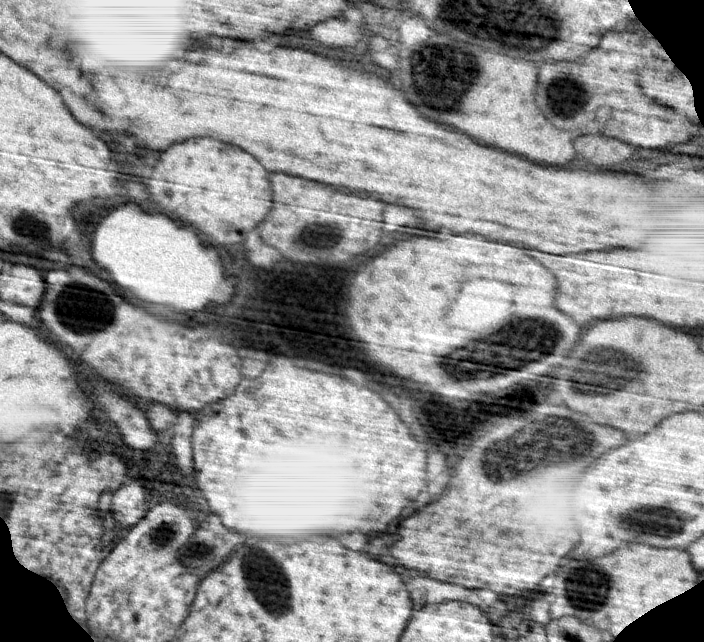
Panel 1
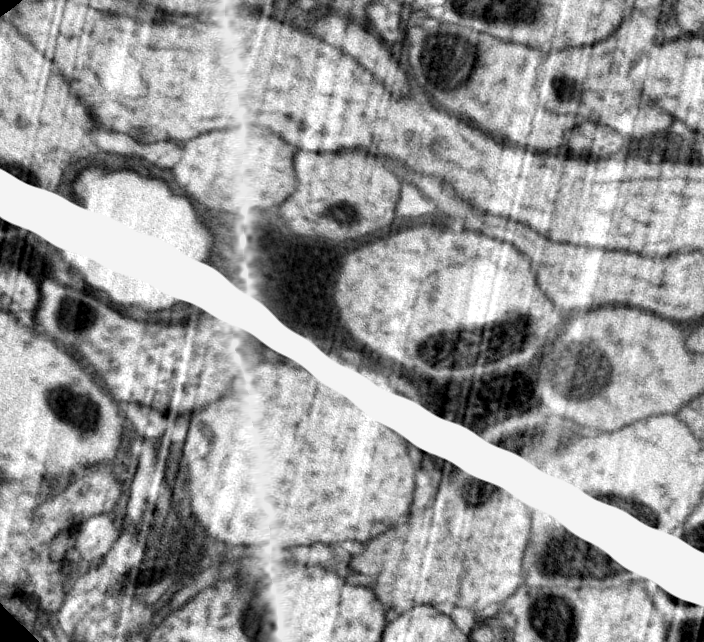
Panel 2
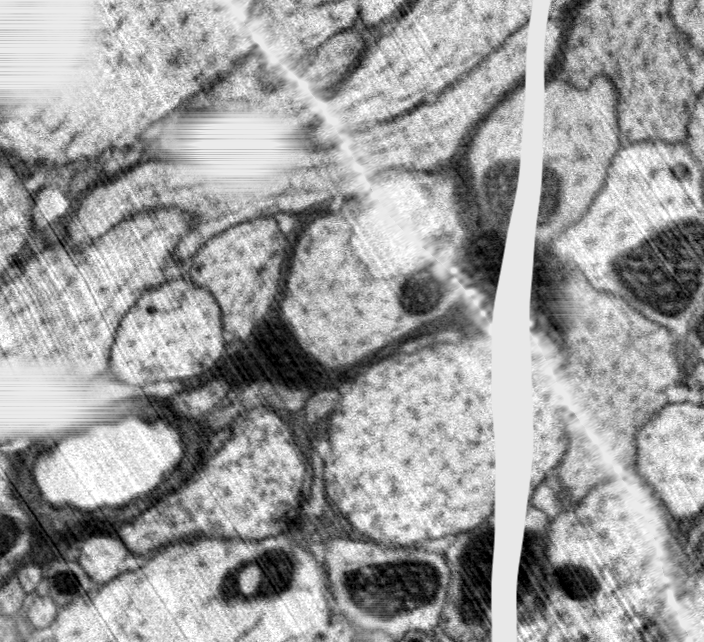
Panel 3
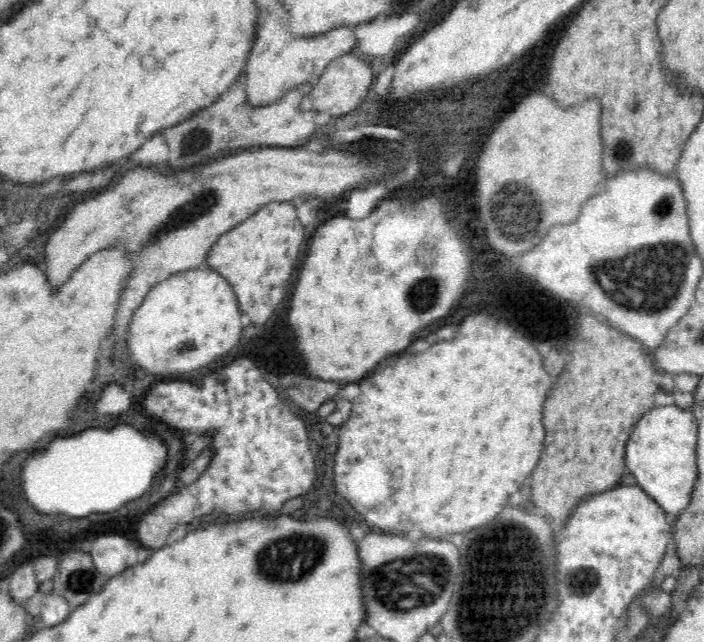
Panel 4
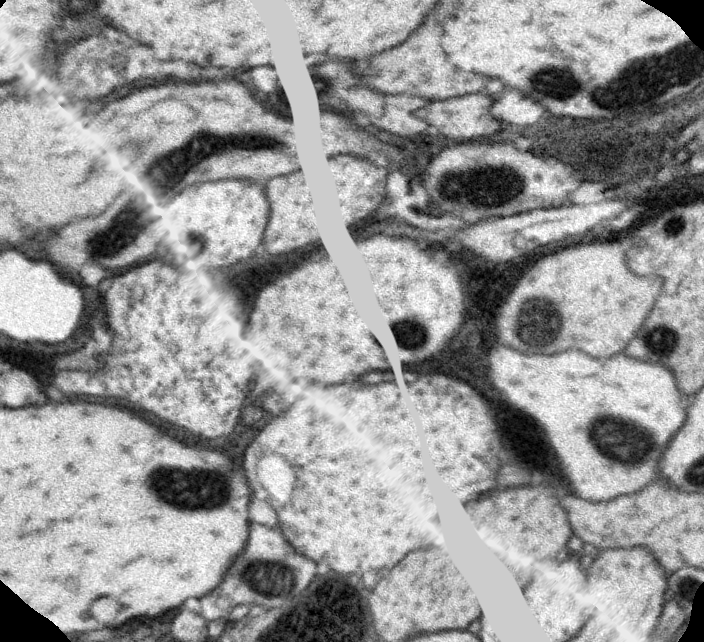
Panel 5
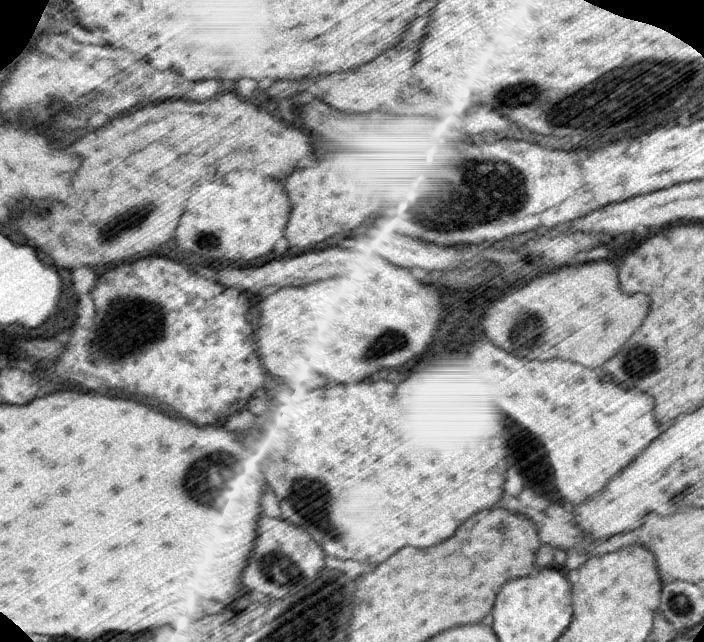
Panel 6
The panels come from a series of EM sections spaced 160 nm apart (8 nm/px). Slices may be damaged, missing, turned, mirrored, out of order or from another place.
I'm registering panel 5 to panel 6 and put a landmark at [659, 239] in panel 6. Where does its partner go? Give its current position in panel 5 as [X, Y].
[652, 232]

